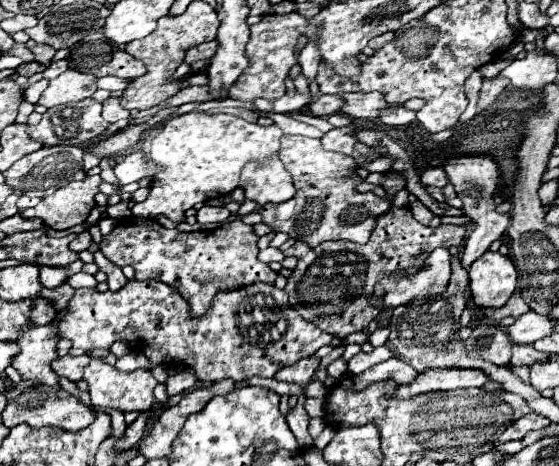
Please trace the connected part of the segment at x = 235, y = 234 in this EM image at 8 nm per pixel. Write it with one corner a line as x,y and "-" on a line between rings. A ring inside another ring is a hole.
130,216
130,218
120,220
116,224
116,228
104,236
104,240
100,242
100,250
114,264
122,264
122,266
130,264
136,272
134,280
160,280
160,282
172,286
188,300
190,314
202,316
210,310
214,296
224,292
224,290
236,290
236,288
256,284
256,282
274,284
276,272
268,264
258,260
256,242
258,242
258,236
254,234
254,228
244,224
240,218
232,218
232,220
224,222
224,226
218,226
218,228
208,230
208,232
190,232
188,234
188,232
180,232
176,228
168,230
150,218

